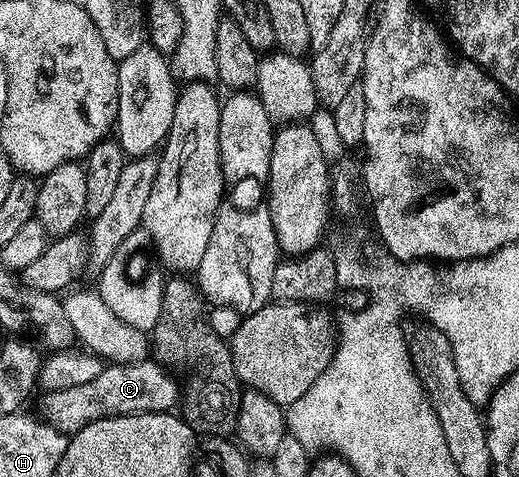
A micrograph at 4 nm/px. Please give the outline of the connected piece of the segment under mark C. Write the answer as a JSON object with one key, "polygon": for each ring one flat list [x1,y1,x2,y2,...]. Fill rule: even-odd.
{"polygon":[[158,361,117,362,104,365,100,375,85,384,49,391,42,398,42,417,70,436,85,428,85,424,93,424,93,420,118,414,166,414,174,411,181,402,181,386,176,375]]}

